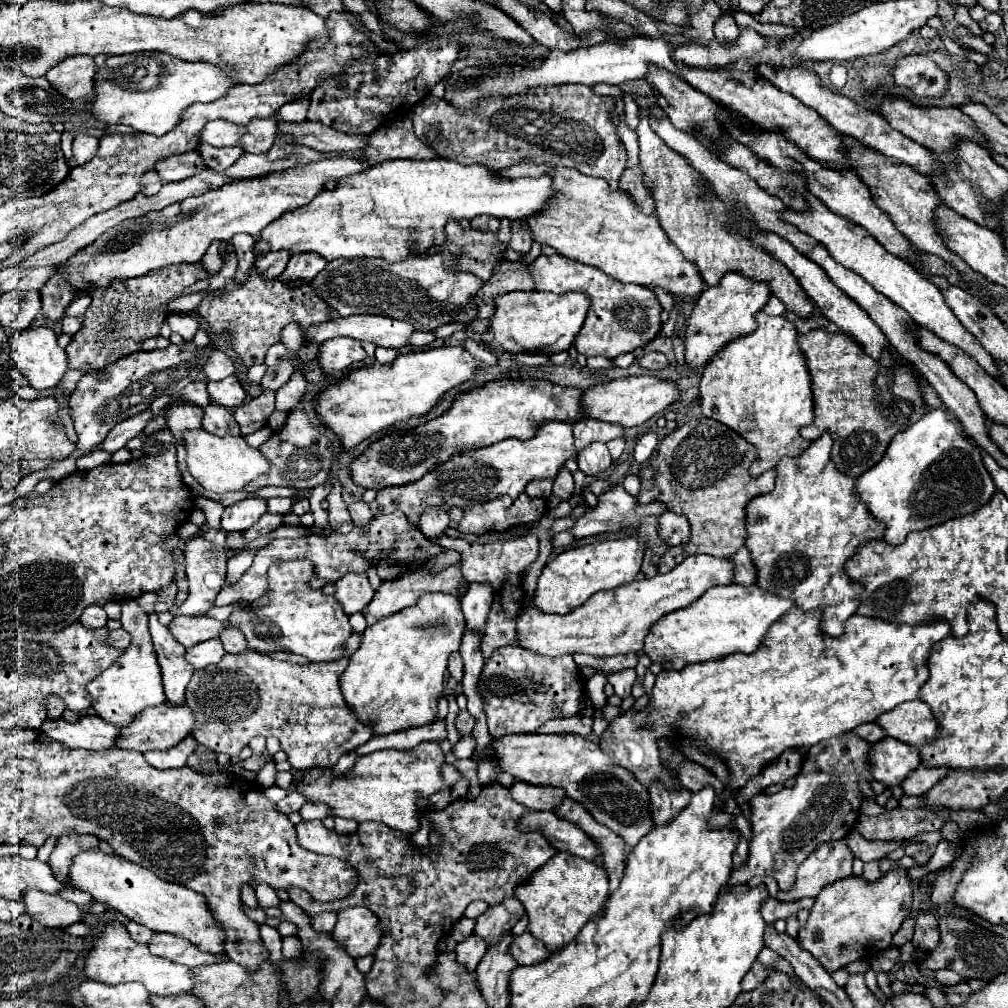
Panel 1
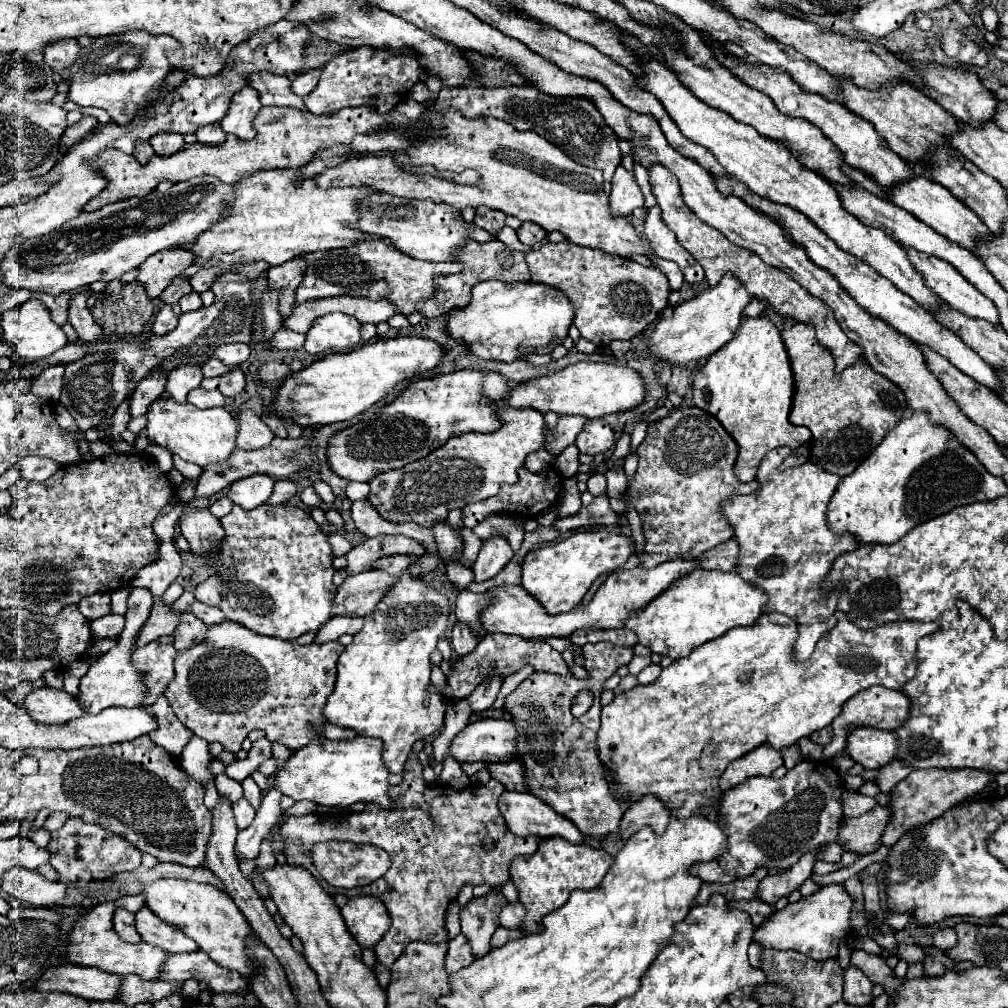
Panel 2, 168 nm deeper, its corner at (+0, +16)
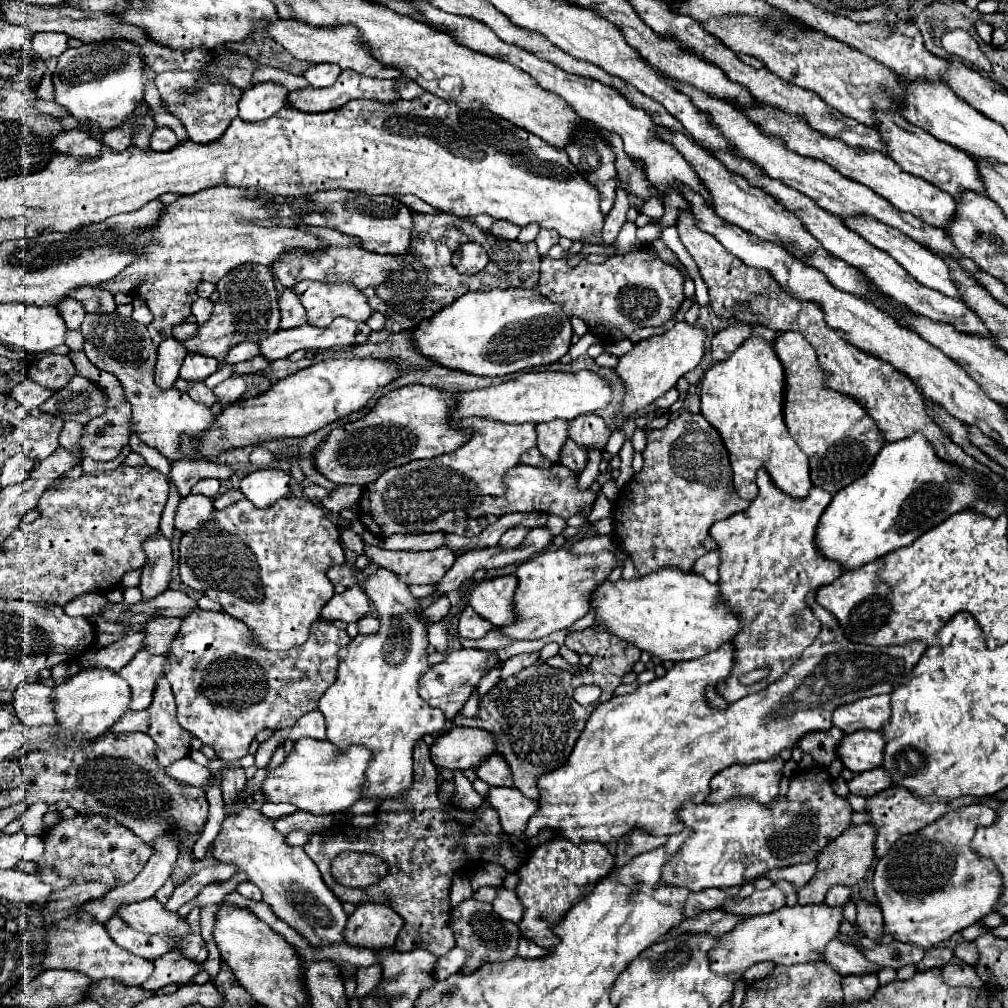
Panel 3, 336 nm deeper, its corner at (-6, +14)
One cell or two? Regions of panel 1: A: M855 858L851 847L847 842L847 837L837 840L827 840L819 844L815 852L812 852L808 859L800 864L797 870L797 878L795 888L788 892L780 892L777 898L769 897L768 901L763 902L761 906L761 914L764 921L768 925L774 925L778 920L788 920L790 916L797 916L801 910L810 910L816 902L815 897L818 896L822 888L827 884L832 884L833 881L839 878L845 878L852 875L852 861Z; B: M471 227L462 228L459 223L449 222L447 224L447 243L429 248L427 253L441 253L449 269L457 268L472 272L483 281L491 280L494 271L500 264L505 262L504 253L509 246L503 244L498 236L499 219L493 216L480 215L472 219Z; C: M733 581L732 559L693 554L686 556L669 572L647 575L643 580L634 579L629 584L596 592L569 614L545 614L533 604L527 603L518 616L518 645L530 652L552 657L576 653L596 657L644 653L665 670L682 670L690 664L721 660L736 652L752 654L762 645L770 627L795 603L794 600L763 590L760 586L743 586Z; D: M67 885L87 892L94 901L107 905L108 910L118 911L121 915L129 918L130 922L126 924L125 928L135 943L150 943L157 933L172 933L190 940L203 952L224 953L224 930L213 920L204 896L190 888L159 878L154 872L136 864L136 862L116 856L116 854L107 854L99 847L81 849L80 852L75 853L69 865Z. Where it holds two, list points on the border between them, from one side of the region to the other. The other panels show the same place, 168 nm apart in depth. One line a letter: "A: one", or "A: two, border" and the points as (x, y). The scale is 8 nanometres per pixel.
A: two, border (814, 898), (805, 895), (790, 901), (776, 899)
B: two, border (471, 226), (473, 229), (480, 231), (495, 231), (497, 233)
C: two, border (733, 583), (709, 587), (686, 607), (665, 613), (648, 630), (643, 639), (643, 652)
D: two, border (130, 921), (133, 920), (146, 925), (157, 932)

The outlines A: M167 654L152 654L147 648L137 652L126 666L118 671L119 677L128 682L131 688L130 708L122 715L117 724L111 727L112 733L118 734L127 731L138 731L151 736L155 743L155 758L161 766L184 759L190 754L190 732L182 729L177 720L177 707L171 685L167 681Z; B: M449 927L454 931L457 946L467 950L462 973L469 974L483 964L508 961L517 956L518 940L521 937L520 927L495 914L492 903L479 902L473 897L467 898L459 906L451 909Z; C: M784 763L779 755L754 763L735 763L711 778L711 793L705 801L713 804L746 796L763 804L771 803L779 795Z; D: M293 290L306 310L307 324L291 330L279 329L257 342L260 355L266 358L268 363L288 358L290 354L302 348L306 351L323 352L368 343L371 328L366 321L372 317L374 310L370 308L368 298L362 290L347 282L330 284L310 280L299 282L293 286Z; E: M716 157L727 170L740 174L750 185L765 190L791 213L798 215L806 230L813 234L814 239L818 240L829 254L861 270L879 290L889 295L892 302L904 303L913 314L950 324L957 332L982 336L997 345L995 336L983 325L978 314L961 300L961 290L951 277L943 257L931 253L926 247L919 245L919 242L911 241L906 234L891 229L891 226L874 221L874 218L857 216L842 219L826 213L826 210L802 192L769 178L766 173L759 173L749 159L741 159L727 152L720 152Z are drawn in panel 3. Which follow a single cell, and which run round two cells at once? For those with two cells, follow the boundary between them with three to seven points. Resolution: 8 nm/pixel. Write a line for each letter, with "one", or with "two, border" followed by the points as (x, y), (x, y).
A: two, border (164, 677), (161, 677), (155, 683), (153, 697), (146, 707), (139, 710), (129, 710)
B: one
C: one
D: two, border (365, 322), (338, 316), (326, 326), (307, 323)
E: two, border (843, 219), (853, 231), (885, 251), (919, 283), (936, 289), (950, 297), (960, 299)

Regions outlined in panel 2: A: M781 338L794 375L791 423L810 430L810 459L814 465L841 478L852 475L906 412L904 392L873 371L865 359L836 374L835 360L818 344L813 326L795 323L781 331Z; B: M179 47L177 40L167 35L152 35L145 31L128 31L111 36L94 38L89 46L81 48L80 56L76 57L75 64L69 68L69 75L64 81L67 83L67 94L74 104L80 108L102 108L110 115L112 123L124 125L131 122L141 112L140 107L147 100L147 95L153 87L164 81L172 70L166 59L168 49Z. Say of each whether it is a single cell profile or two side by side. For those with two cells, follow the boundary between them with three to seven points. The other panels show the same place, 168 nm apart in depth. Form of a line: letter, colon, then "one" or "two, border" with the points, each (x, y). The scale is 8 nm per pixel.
A: one
B: one

